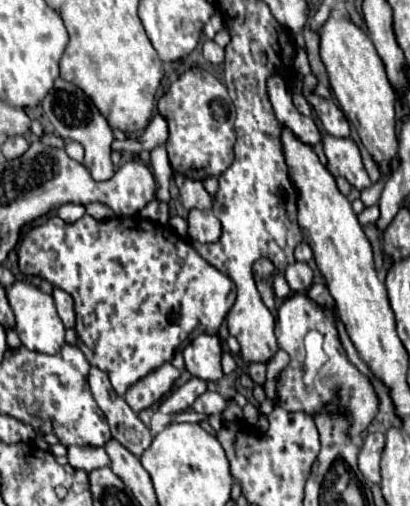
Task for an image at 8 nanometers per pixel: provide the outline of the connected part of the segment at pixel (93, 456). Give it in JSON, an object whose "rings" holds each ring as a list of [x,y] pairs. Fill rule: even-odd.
{"rings":[[[69,446],[67,448],[67,458],[69,464],[77,470],[97,470],[103,466],[109,466],[109,456],[105,452],[105,448],[93,448],[93,446]]]}

